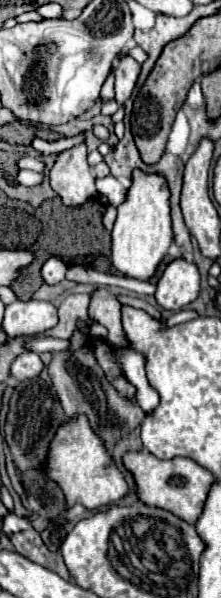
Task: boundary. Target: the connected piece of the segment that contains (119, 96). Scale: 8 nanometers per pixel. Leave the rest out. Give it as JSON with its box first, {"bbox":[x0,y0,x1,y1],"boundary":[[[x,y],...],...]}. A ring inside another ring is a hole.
{"bbox":[114,56,142,105],"boundary":[[[126,56],[116,63],[114,68],[114,90],[115,100],[118,101],[120,105],[132,95],[132,89],[136,87],[140,69],[142,69],[142,65],[131,56]]]}

